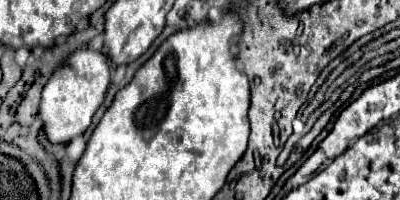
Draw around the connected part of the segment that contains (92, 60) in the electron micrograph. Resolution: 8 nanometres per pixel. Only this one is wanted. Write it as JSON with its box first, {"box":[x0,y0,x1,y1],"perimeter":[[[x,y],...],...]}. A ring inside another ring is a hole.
{"box":[39,46,109,144],"perimeter":[[[87,46],[73,52],[67,62],[57,68],[57,72],[45,84],[39,104],[39,118],[43,120],[43,130],[51,144],[69,144],[75,136],[81,136],[91,126],[93,114],[105,100],[109,78],[109,58],[103,52],[95,52]]]}

